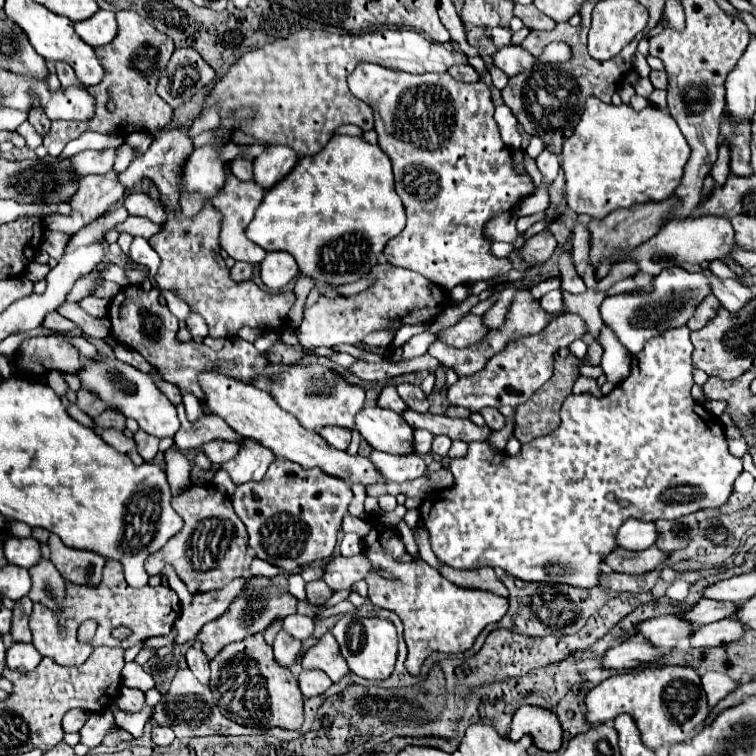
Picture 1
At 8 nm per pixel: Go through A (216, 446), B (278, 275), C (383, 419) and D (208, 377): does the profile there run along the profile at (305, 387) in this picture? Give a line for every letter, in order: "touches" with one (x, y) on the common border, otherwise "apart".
A: apart
B: apart
C: touches (355, 415)
D: touches (291, 414)

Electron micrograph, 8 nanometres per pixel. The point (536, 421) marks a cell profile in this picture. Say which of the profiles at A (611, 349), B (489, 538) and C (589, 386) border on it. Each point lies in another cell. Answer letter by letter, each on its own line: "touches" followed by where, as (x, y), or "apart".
A: touches (603, 351)
B: touches (559, 423)
C: touches (574, 382)

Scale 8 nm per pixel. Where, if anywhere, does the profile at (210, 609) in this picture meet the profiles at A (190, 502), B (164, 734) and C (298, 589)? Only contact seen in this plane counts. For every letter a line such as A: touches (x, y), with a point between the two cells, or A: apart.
A: touches (223, 587)
B: apart
C: apart

